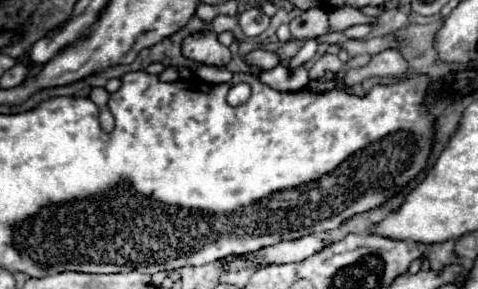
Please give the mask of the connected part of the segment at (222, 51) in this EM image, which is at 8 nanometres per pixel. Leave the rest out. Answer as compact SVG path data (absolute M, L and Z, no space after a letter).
M200 31L184 37L182 41L182 55L202 63L202 65L214 65L214 67L224 67L230 63L230 49L218 43L214 31Z

